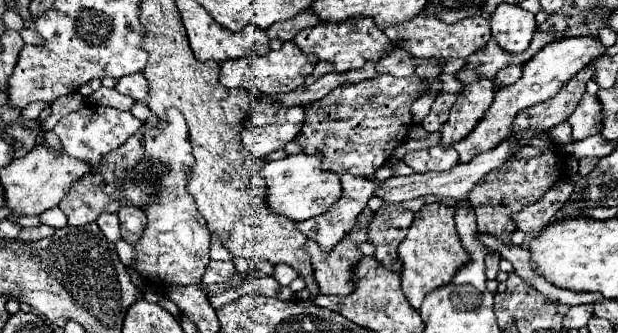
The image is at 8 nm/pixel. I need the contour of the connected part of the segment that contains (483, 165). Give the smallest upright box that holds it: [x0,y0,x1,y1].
[372,137,516,203]

